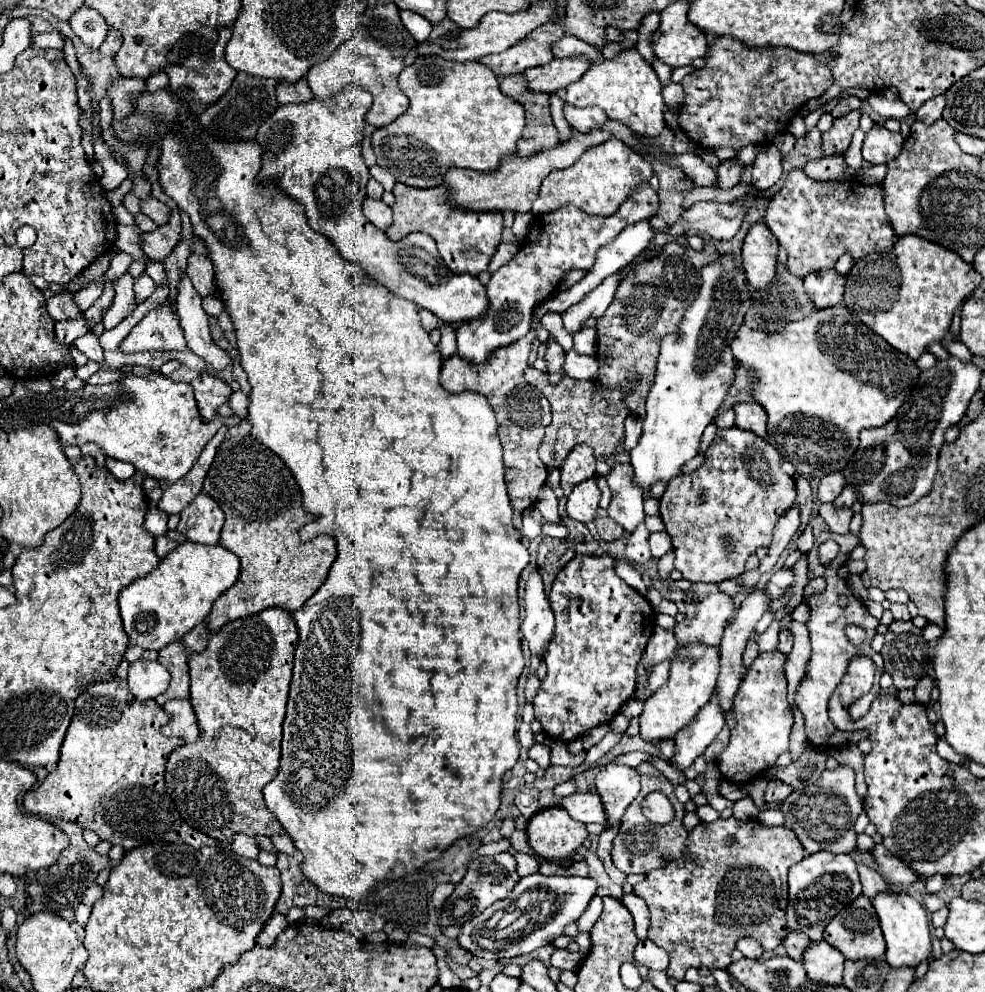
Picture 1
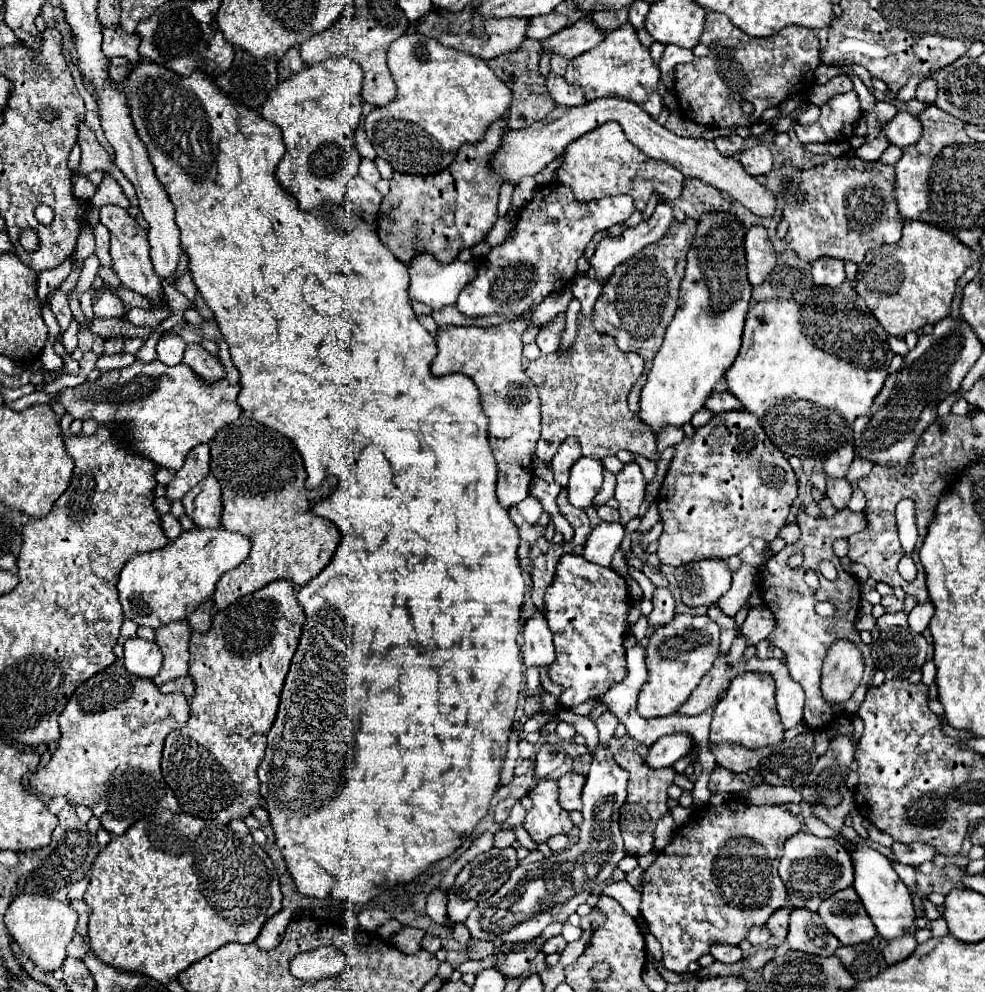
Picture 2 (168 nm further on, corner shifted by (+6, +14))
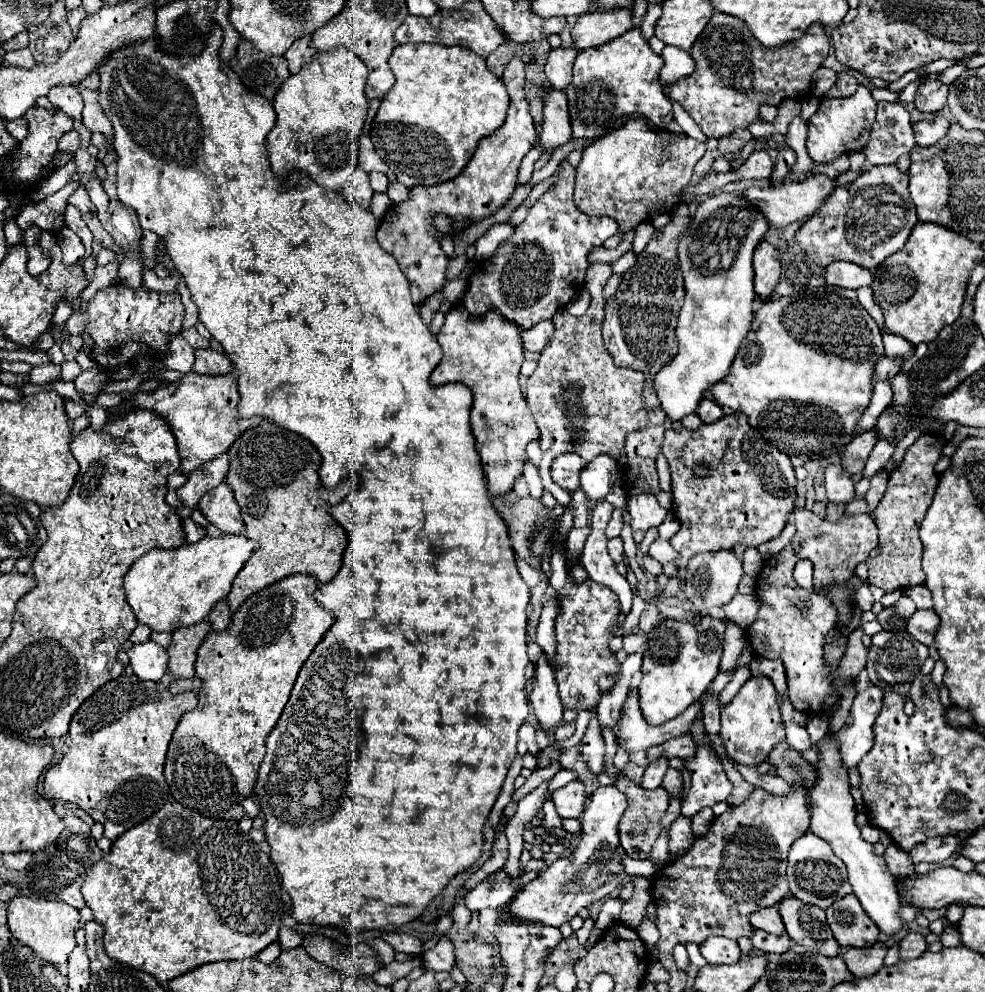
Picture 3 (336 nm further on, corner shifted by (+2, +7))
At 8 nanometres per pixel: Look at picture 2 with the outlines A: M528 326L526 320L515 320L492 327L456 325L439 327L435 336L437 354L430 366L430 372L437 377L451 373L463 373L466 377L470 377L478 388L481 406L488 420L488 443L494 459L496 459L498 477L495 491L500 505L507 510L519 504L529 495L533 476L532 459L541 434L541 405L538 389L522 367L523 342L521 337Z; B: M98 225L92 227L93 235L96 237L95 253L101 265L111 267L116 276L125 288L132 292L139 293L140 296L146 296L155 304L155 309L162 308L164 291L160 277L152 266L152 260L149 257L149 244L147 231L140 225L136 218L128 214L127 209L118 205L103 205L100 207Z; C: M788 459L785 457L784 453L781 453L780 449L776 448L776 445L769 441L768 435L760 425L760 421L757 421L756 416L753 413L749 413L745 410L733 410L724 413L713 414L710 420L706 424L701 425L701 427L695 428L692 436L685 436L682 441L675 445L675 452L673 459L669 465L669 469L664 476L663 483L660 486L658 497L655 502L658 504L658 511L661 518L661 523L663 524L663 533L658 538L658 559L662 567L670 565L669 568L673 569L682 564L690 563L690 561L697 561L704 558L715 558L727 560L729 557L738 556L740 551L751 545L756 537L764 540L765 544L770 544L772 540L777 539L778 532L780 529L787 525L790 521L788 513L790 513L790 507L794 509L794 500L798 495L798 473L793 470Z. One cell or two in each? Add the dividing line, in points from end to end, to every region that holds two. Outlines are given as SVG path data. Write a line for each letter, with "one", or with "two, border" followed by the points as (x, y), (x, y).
A: one
B: two, border (100, 223), (109, 233), (108, 251), (111, 266)
C: one

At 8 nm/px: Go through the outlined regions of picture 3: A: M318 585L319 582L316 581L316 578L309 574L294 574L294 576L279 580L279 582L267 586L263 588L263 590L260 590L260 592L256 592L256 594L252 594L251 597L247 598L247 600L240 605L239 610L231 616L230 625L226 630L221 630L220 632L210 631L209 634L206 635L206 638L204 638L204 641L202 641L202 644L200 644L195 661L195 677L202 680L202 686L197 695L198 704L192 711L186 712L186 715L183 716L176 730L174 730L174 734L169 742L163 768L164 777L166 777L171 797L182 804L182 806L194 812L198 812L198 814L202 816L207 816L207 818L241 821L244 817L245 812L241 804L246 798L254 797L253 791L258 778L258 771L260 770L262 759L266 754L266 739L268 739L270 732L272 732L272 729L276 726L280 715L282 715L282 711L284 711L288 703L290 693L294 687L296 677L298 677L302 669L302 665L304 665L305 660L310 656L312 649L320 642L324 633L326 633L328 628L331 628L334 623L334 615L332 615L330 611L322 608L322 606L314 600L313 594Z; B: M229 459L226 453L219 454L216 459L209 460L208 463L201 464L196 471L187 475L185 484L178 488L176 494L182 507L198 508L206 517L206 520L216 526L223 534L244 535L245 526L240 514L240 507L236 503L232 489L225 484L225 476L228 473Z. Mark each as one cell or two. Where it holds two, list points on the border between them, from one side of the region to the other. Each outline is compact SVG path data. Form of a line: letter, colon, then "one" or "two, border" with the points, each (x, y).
A: one
B: two, border (224, 482), (222, 481), (212, 487), (197, 502), (197, 506)

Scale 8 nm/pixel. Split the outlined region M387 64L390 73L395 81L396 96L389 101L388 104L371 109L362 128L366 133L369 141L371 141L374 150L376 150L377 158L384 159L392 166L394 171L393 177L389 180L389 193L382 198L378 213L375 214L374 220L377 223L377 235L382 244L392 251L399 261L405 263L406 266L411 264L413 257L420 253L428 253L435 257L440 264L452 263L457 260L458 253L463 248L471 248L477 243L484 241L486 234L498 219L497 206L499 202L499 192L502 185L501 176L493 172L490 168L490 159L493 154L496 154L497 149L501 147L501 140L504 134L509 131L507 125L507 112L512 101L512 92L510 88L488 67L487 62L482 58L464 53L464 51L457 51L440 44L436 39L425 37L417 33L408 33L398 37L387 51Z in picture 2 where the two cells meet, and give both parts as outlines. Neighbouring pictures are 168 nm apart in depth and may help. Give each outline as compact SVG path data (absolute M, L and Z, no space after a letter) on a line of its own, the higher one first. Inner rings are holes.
M406 32L405 35L398 37L398 39L390 44L387 51L387 64L395 81L396 96L392 98L392 101L389 101L388 104L371 109L368 116L365 117L365 121L363 121L362 128L369 141L371 141L372 146L374 146L377 158L387 161L387 163L392 166L394 172L423 176L437 175L450 166L451 161L455 159L456 154L459 153L462 144L479 144L479 140L483 140L484 132L487 132L490 124L503 118L509 110L512 101L512 92L510 88L492 72L487 62L478 56L446 47L436 41L436 39L425 37L424 35L418 34L418 32Z
M505 115L491 123L479 144L462 144L450 166L437 175L394 172L389 193L383 196L374 220L378 238L399 261L409 266L417 254L428 253L440 264L448 264L457 260L461 249L484 241L499 217L497 206L503 180L490 168L490 159L509 131L506 122Z

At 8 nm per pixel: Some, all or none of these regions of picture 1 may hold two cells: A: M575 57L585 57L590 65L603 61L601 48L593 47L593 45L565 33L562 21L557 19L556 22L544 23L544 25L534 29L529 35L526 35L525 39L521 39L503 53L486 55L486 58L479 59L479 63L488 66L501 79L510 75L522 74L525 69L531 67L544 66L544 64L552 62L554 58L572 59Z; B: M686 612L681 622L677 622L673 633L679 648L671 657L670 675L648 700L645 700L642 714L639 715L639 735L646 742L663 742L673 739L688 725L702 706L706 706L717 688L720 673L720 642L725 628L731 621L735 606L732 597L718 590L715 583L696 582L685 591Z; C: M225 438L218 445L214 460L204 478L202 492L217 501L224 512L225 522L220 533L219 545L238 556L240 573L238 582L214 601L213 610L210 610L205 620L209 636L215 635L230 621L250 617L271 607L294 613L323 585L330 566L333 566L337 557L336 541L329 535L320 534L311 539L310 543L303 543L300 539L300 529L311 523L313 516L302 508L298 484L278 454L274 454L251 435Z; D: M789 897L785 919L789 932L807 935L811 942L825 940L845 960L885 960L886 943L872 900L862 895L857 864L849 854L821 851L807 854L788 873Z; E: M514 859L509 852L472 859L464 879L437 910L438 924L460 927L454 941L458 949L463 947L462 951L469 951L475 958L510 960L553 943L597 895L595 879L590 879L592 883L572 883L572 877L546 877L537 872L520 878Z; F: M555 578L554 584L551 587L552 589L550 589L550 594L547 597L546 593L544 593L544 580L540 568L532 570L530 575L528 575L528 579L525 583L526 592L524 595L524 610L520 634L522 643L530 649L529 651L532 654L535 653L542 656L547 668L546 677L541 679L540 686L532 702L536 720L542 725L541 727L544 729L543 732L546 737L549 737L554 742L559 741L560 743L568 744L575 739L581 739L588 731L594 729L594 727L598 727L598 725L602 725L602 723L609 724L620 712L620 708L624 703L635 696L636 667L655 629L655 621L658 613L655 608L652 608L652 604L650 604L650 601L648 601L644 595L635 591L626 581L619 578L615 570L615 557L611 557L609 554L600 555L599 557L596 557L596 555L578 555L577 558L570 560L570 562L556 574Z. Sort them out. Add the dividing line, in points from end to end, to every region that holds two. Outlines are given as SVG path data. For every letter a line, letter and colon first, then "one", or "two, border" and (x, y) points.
A: two, border (565, 33), (550, 48), (554, 57)
B: two, border (679, 646), (696, 642), (718, 646)
C: one
D: two, border (861, 894), (844, 906), (826, 924), (822, 931), (823, 939)
E: two, border (521, 878), (503, 898), (489, 904), (461, 927)
F: two, border (548, 597), (554, 616), (554, 625), (552, 638), (545, 647), (542, 656)

